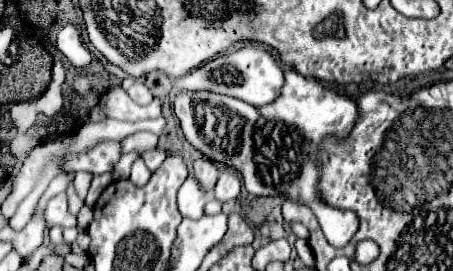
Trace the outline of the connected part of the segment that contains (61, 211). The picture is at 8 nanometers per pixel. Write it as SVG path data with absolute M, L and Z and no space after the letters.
M58 194L48 202L48 206L46 206L46 222L48 222L48 228L52 228L56 224L62 226L62 228L76 226L76 218L68 212L66 194Z

